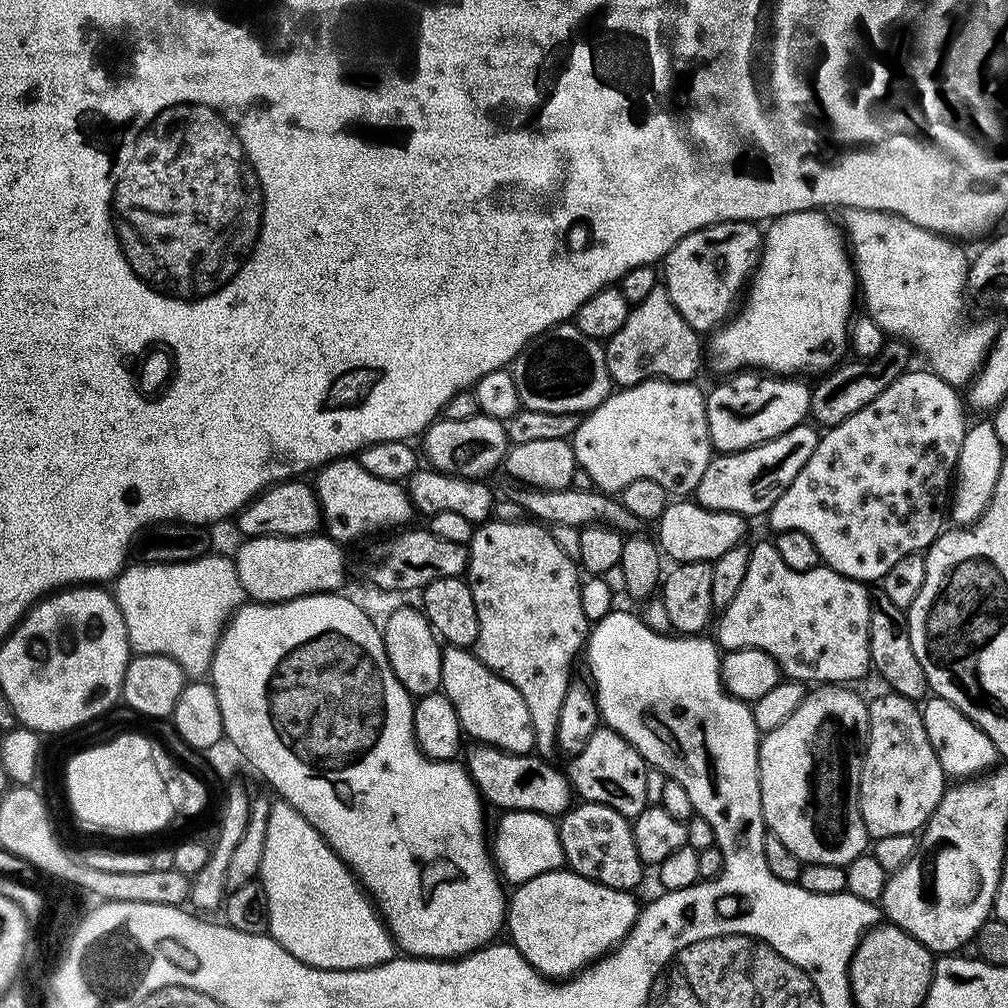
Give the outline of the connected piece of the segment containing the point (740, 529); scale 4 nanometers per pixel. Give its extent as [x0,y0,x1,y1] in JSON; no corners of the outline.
[658,498,746,564]

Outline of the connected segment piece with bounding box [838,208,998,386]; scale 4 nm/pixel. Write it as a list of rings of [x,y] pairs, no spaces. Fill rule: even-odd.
[[[846,208],[839,213],[838,220],[850,249],[854,275],[862,289],[862,296],[864,292],[867,315],[889,337],[903,340],[919,355],[921,352],[947,384],[967,385],[978,365],[988,357],[988,350],[996,339],[998,328],[988,320],[980,320],[977,324],[964,324],[964,300],[966,301],[970,260],[967,255],[964,257],[963,250],[956,245],[959,243],[940,235],[939,232],[914,226],[914,222],[906,222],[906,218],[889,212]]]

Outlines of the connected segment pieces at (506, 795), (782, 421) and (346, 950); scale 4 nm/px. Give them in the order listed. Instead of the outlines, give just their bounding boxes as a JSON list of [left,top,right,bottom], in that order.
[[464,744,574,818],[704,370,812,453],[258,798,397,970]]

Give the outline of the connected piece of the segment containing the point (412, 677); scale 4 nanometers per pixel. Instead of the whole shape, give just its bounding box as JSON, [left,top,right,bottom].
[382,608,442,698]

